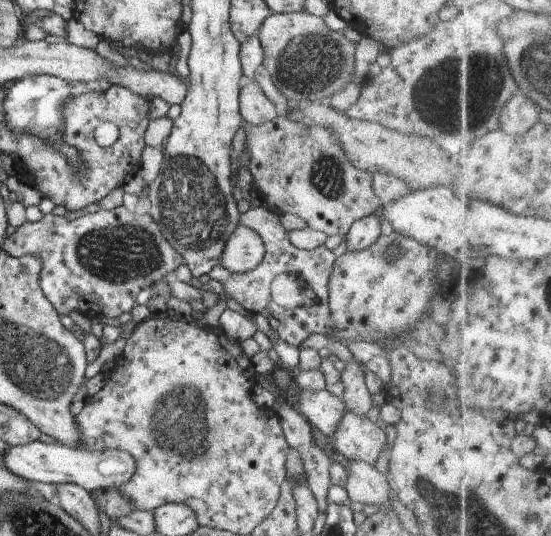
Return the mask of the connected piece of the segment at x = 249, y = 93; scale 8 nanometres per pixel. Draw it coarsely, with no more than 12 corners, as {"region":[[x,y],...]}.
{"region":[[244,80],[238,92],[242,121],[255,126],[273,120],[271,103],[255,80]]}

